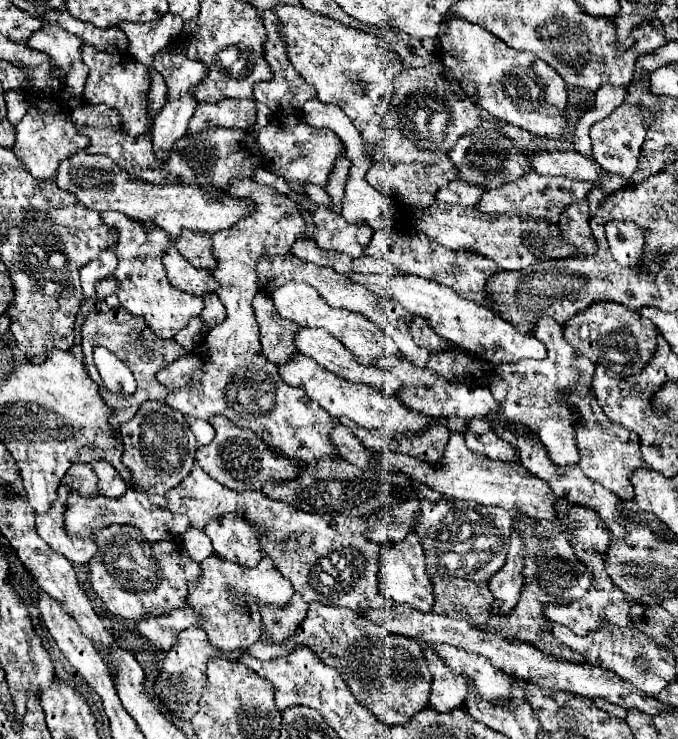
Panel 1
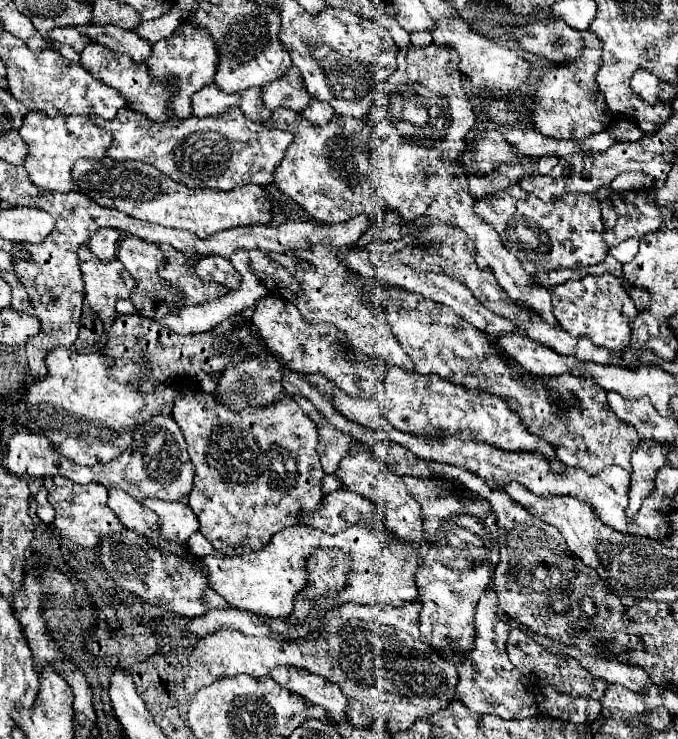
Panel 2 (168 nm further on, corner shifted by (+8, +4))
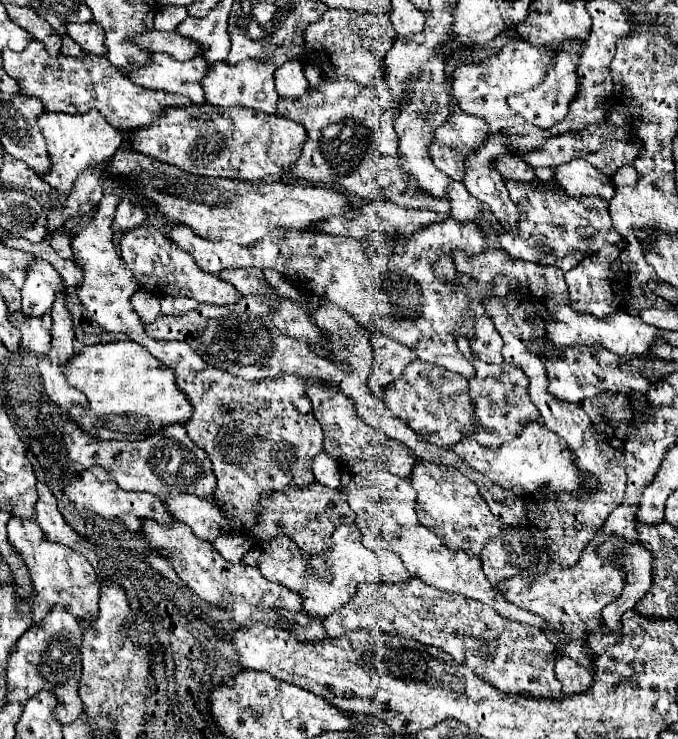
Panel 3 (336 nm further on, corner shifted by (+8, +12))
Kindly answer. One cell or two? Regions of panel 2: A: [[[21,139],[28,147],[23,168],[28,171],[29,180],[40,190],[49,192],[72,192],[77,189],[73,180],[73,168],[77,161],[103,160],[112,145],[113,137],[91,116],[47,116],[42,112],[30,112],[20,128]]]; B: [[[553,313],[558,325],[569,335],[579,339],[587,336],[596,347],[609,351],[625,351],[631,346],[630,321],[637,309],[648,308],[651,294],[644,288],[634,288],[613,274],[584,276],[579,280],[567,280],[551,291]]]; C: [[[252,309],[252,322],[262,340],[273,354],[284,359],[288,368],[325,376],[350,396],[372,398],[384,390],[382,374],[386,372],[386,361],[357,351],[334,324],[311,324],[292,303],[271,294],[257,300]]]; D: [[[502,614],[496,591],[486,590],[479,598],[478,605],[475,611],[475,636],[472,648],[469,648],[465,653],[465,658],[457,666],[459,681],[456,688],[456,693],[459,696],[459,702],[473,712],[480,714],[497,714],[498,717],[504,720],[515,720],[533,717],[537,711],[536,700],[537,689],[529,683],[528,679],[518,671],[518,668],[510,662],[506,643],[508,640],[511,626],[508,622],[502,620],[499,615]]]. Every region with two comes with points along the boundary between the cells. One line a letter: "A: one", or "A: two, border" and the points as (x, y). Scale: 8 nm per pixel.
A: one
B: two, border (625, 283), (623, 288), (636, 309)
C: one
D: one

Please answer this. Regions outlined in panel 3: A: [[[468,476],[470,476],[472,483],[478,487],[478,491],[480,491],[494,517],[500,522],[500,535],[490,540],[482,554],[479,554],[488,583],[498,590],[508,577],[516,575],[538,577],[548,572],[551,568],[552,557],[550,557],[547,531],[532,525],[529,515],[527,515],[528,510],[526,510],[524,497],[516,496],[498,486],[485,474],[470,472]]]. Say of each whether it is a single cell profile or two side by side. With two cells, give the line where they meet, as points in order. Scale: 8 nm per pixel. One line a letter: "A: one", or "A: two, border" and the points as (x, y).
A: one

